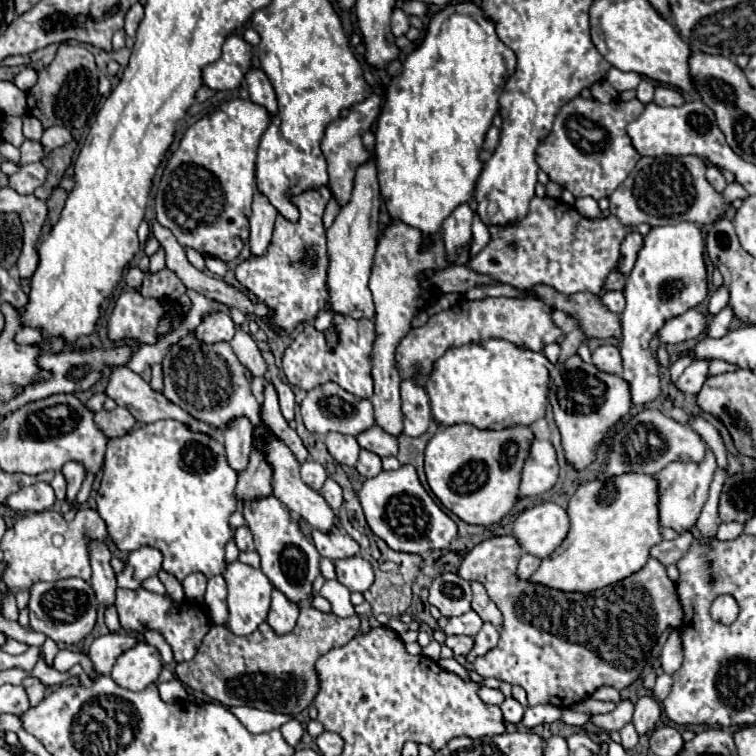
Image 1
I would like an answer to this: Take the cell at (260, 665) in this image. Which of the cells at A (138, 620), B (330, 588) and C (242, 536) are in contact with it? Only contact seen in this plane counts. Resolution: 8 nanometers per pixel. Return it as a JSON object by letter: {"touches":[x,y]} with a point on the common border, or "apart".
{"A":{"touches":[197,648]},"B":{"touches":[342,616]},"C":"apart"}

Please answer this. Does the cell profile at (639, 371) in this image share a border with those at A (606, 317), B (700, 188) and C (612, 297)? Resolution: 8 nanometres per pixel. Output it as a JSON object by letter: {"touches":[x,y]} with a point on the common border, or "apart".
{"A":{"touches":[621,326]},"B":{"touches":[679,222]},"C":{"touches":[625,301]}}

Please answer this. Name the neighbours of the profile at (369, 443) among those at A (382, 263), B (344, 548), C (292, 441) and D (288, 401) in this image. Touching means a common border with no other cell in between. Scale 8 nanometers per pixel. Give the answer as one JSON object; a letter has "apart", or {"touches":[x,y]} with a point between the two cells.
{"A":{"touches":[385,431]},"B":"apart","C":"apart","D":"apart"}

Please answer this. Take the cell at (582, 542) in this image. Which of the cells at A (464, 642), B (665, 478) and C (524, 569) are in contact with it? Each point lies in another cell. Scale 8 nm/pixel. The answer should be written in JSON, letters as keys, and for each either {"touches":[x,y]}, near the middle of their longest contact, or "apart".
{"A":"apart","B":{"touches":[658,501]},"C":{"touches":[535,570]}}

